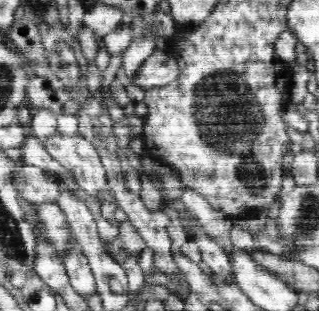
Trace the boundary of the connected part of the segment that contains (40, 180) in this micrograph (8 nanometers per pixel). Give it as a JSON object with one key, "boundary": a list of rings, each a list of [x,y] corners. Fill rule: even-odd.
{"boundary":[[[19,165],[16,171],[16,181],[19,184],[21,198],[28,203],[57,203],[59,199],[59,182],[52,173],[47,173],[39,167]]]}

